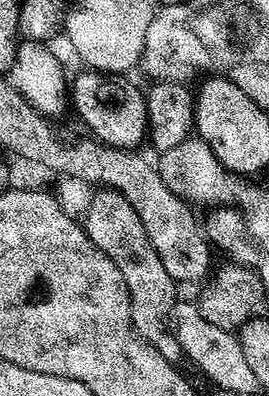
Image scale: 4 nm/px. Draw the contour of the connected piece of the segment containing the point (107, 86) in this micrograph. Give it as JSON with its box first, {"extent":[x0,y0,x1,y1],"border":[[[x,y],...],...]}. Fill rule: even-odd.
{"extent":[69,68,148,150],"border":[[[90,68],[82,71],[84,74],[76,76],[75,80],[69,86],[69,102],[79,113],[79,118],[88,126],[90,133],[94,135],[98,141],[104,146],[116,146],[119,150],[135,150],[139,148],[142,142],[148,137],[147,129],[147,100],[144,91],[138,90],[133,83],[130,82],[130,77],[127,76],[108,76],[106,73]]]}

